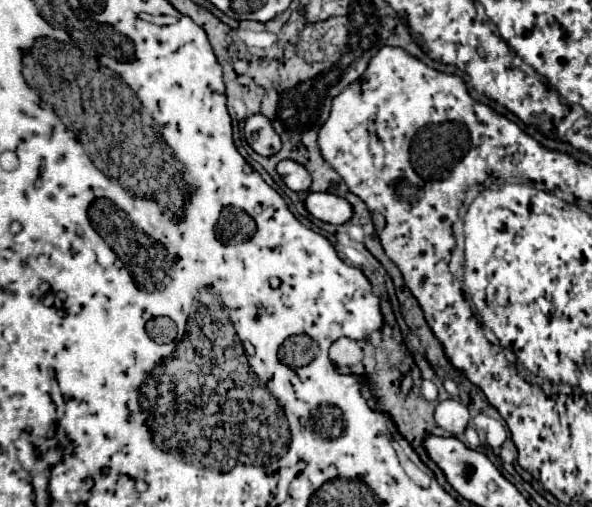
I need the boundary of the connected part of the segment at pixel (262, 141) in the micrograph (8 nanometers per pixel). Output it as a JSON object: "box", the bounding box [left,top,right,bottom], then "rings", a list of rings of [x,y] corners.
{"box":[245,115,281,155],"rings":[[[251,115],[247,119],[245,139],[259,155],[275,155],[281,149],[281,139],[265,115]]]}

